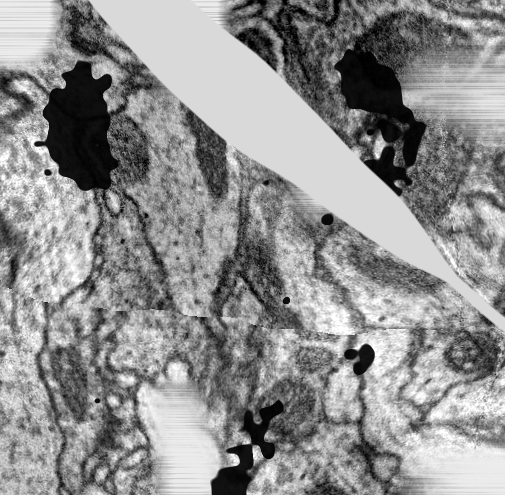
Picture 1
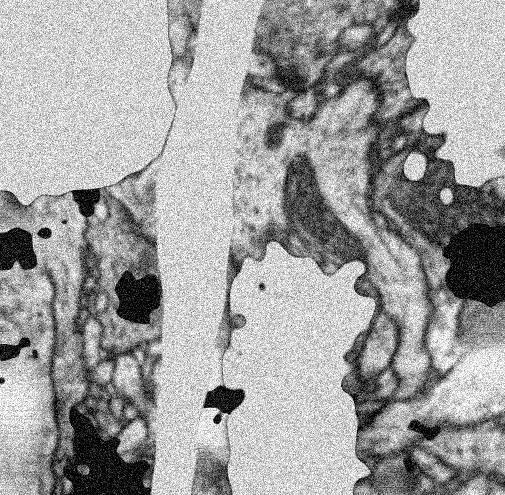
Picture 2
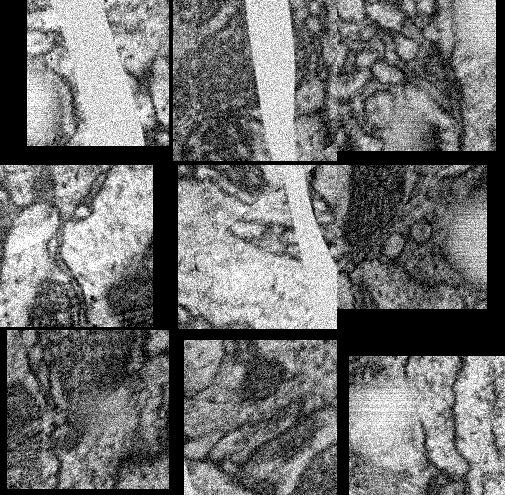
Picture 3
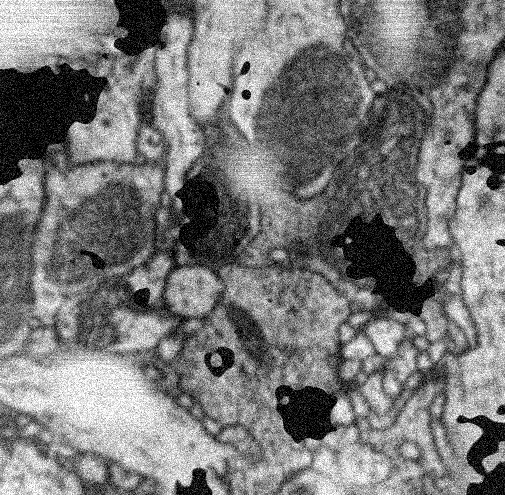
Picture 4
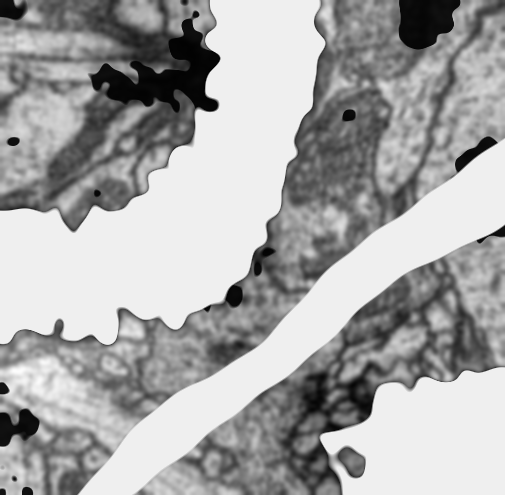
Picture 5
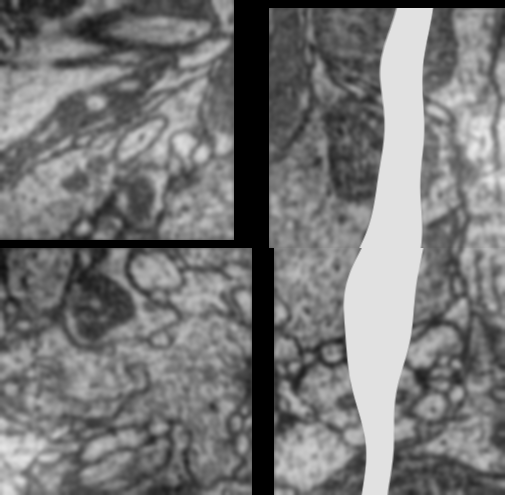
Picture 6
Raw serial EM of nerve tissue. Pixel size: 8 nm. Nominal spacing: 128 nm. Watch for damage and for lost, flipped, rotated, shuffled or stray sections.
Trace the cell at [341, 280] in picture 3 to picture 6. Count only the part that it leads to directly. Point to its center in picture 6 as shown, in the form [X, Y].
[161, 271]

